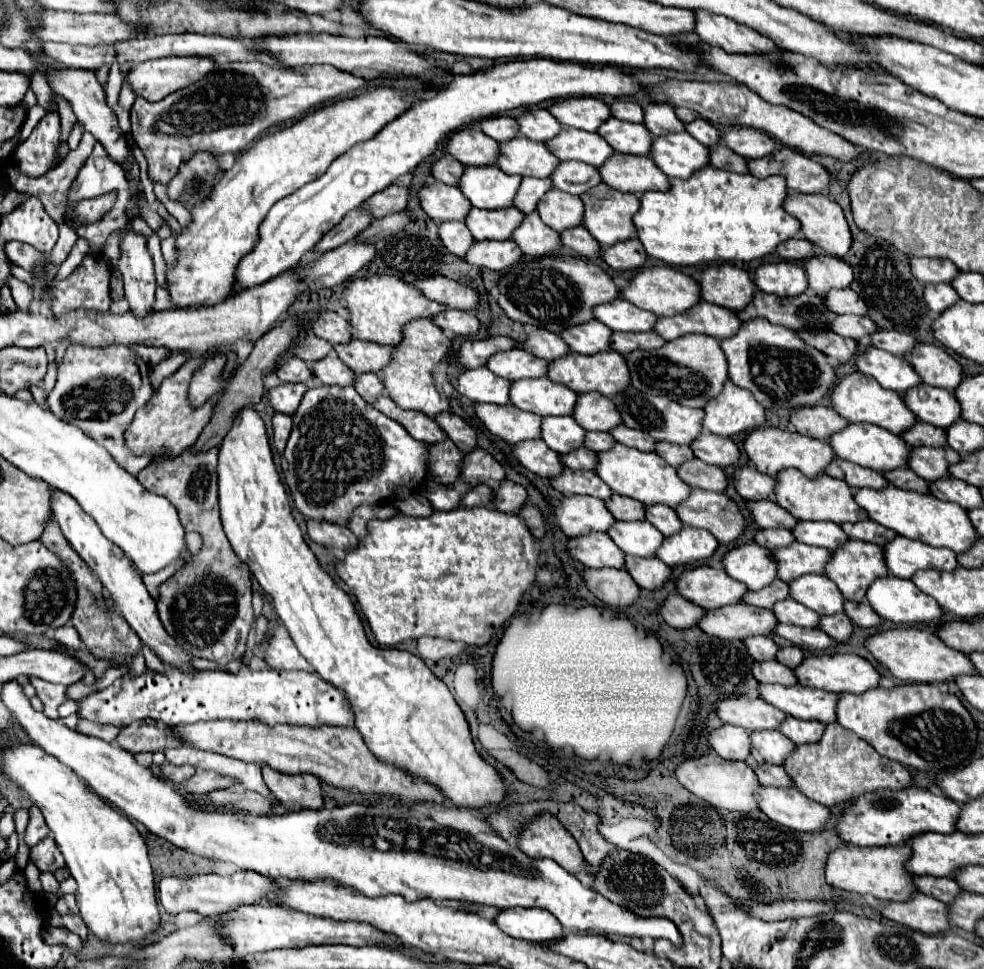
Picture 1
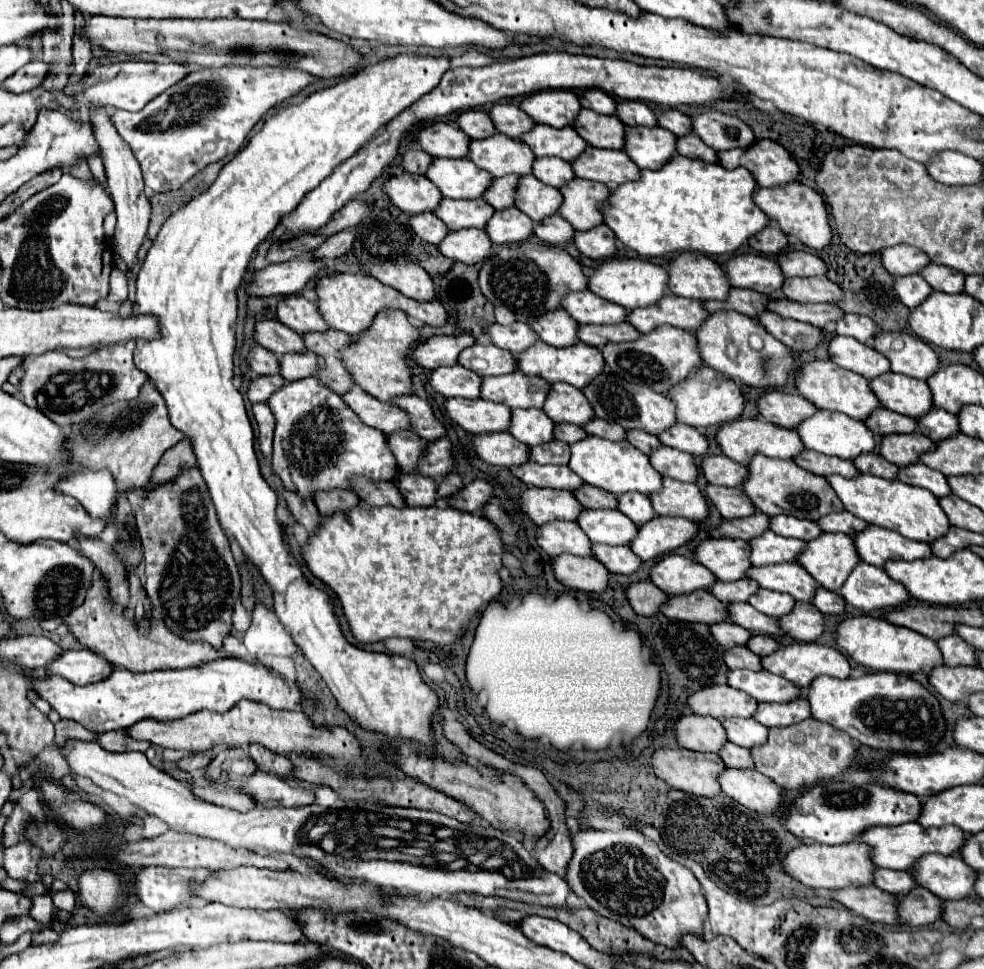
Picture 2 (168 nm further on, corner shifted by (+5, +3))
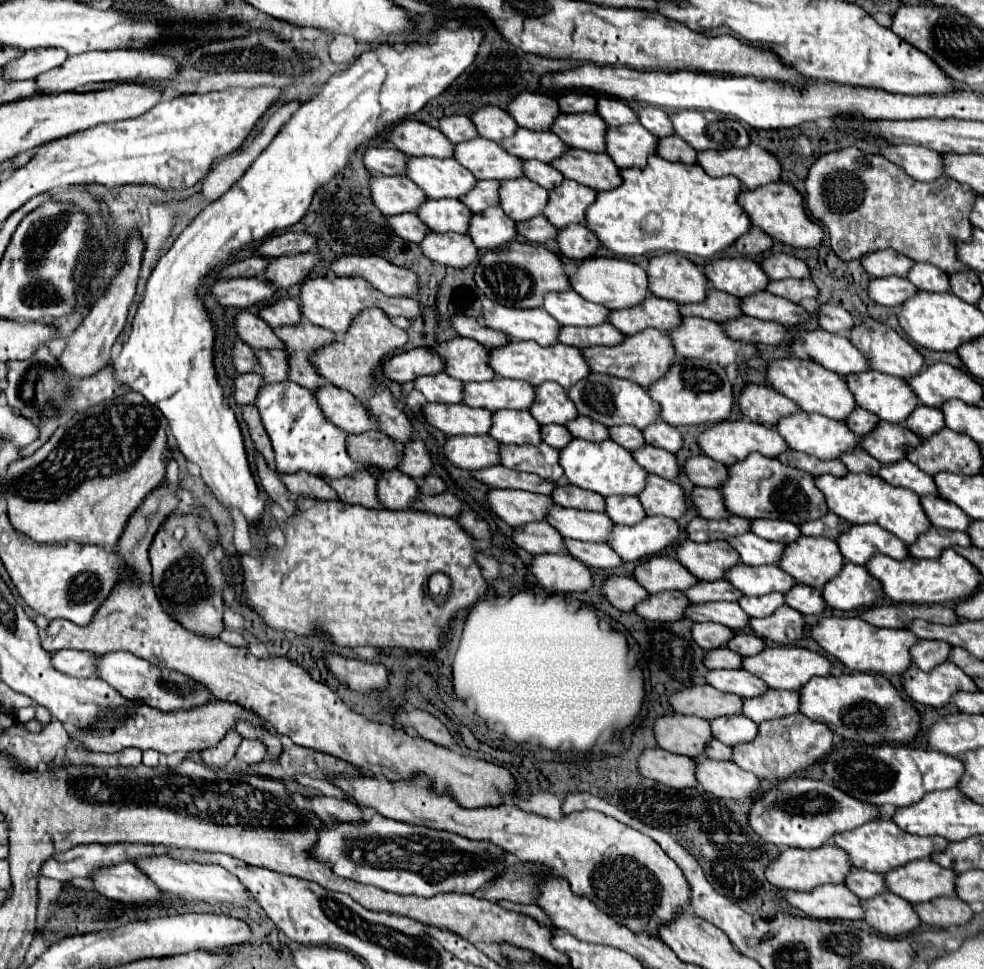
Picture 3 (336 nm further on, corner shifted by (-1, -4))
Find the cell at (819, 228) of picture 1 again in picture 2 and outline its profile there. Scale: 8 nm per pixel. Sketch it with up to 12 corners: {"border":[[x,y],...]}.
{"border":[[802,185],[758,187],[754,203],[812,249],[832,239],[826,203]]}

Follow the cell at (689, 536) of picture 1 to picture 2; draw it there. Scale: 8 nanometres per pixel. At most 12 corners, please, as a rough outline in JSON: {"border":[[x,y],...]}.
{"border":[[652,517],[630,543],[642,561],[658,559],[698,531],[684,517]]}

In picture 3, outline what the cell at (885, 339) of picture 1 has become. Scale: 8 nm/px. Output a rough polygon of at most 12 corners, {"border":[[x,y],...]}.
{"border":[[824,304],[818,322],[826,332],[850,334],[854,318],[840,306]]}

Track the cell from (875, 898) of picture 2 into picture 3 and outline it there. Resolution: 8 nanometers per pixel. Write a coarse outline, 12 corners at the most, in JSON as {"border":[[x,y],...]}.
{"border":[[844,884],[782,890],[810,918],[862,920],[862,900]]}

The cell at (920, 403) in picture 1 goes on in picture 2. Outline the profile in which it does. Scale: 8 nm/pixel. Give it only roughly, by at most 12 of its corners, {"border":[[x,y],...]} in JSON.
{"border":[[884,373],[868,381],[880,405],[908,417],[932,409],[928,385]]}

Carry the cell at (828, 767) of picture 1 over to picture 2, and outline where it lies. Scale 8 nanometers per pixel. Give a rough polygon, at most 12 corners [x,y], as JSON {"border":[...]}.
{"border":[[806,719],[770,727],[756,771],[802,791],[856,759],[848,733]]}

